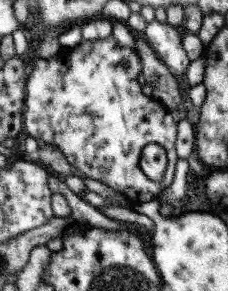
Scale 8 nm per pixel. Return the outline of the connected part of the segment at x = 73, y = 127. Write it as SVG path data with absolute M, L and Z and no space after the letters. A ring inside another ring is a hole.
M111 34L93 43L81 40L73 48L60 47L53 57L38 57L31 63L22 107L24 131L30 137L57 147L66 161L81 171L82 175L101 181L112 191L121 193L134 208L141 203L155 202L159 191L169 187L178 158L175 152L177 121L162 103L140 92L141 85L136 82L139 73L141 63L135 48L118 45ZM122 61L126 61L128 66L122 66ZM148 143L156 143L165 149L167 164L160 182L146 178L138 166L140 151Z

